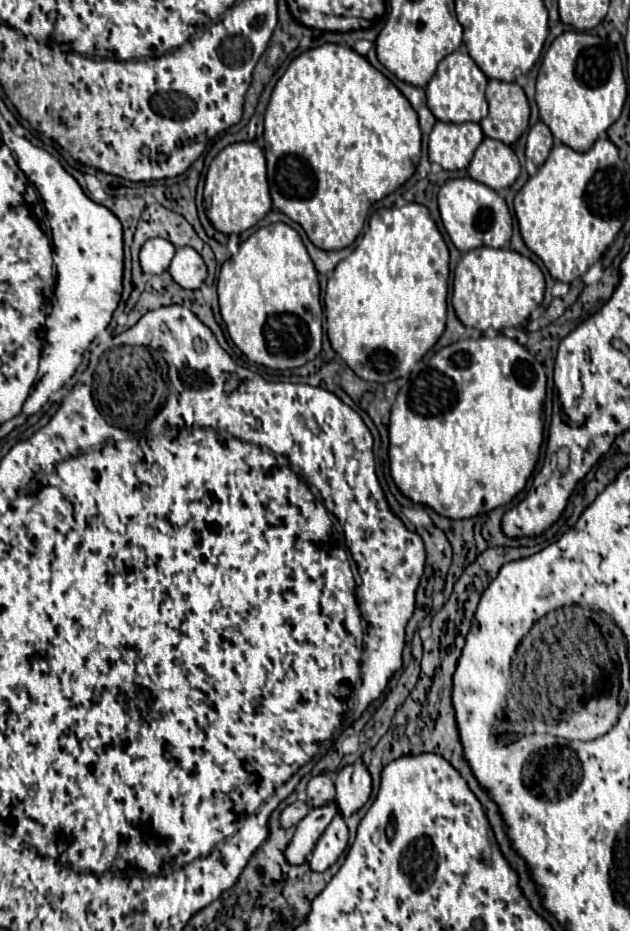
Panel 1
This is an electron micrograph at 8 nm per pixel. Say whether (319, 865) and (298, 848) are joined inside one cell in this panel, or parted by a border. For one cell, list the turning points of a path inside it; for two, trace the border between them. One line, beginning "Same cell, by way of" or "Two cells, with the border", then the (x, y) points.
Two cells, with the border (307, 861), (316, 842), (324, 833), (324, 830), (326, 830), (328, 824), (332, 822), (334, 816), (340, 813)

